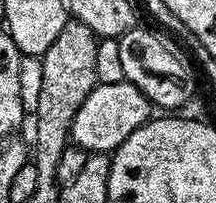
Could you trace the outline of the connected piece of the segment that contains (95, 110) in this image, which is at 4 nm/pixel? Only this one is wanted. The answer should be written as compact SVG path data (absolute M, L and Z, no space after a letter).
M99 83L89 97L85 97L81 109L77 109L77 117L71 126L71 139L74 146L82 147L88 153L113 153L126 141L129 133L148 122L152 115L153 105L132 83Z

